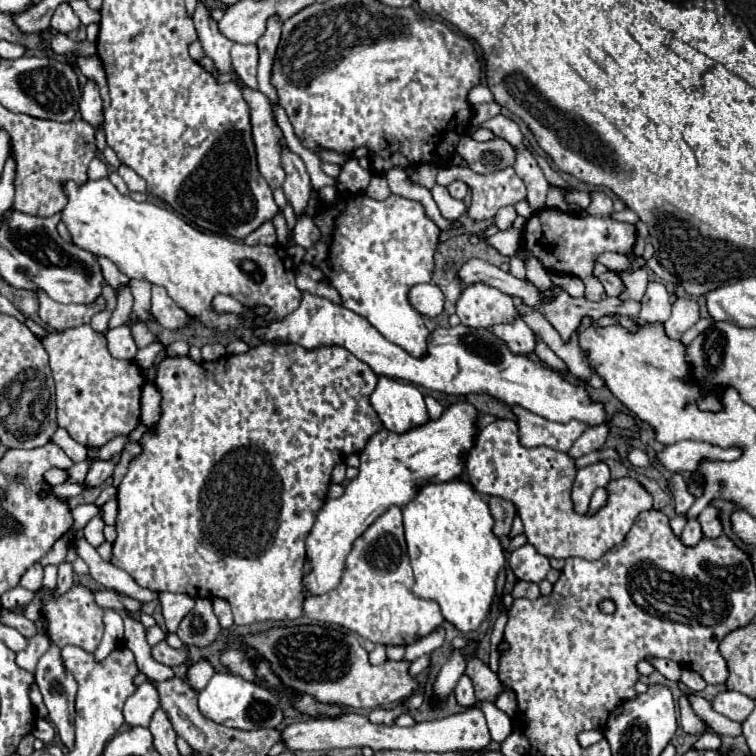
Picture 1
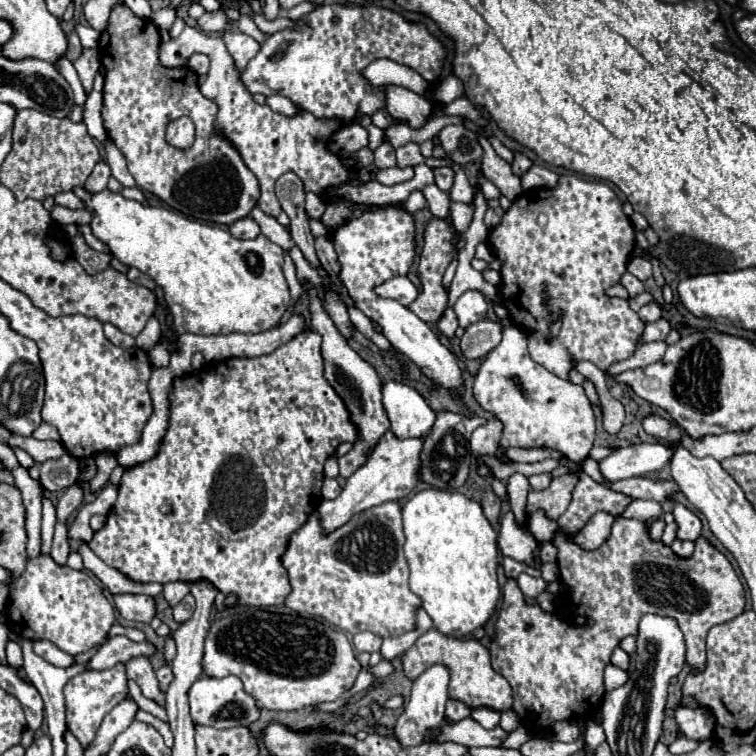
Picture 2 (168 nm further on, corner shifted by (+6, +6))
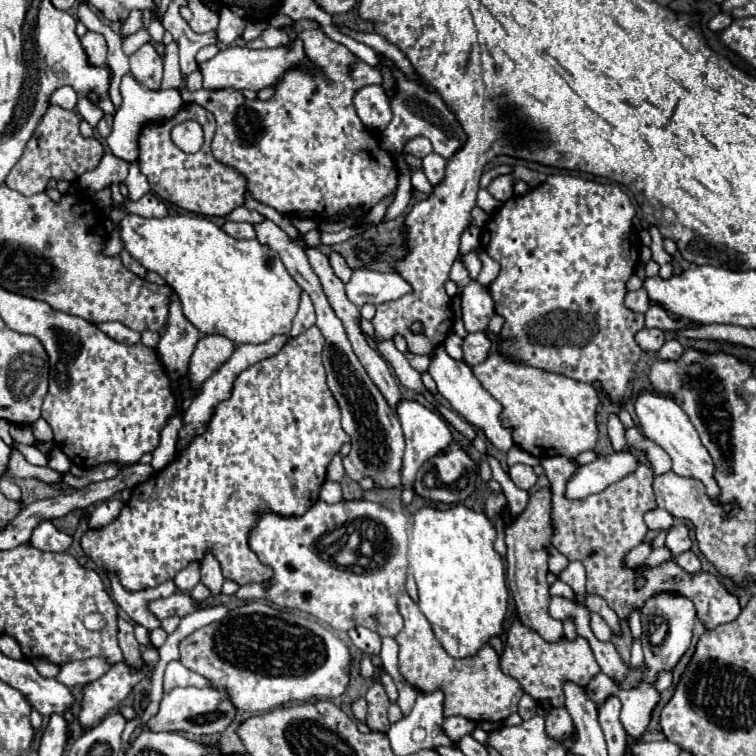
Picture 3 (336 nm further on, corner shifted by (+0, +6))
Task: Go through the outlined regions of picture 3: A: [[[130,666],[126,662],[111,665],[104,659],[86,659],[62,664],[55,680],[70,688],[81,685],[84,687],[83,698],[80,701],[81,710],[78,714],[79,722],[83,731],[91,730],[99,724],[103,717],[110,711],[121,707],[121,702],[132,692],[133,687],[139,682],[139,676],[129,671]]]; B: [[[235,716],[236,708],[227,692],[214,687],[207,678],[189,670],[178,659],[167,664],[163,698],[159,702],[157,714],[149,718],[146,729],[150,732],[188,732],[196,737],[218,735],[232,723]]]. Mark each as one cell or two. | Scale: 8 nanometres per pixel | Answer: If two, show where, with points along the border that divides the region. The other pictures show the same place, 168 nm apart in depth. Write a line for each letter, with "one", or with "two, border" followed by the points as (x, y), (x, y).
A: two, border (112, 665), (106, 672), (97, 679), (87, 683), (84, 687)
B: two, border (213, 687), (177, 686), (164, 692)

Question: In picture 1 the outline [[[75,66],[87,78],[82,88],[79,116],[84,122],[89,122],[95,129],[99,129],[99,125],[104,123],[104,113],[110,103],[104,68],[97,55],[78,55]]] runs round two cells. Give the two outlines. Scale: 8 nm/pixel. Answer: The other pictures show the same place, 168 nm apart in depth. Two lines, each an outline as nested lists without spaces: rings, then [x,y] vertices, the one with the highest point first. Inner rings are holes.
[[[78,55],[76,58],[76,67],[81,70],[81,74],[84,74],[87,79],[94,80],[100,88],[100,95],[103,100],[102,112],[106,112],[106,108],[110,103],[108,85],[106,80],[106,74],[103,66],[101,65],[100,59],[97,55],[84,56]]]
[[[86,79],[82,88],[82,99],[79,103],[79,116],[84,122],[89,122],[95,129],[104,123],[103,100],[100,95],[100,88],[94,80]]]

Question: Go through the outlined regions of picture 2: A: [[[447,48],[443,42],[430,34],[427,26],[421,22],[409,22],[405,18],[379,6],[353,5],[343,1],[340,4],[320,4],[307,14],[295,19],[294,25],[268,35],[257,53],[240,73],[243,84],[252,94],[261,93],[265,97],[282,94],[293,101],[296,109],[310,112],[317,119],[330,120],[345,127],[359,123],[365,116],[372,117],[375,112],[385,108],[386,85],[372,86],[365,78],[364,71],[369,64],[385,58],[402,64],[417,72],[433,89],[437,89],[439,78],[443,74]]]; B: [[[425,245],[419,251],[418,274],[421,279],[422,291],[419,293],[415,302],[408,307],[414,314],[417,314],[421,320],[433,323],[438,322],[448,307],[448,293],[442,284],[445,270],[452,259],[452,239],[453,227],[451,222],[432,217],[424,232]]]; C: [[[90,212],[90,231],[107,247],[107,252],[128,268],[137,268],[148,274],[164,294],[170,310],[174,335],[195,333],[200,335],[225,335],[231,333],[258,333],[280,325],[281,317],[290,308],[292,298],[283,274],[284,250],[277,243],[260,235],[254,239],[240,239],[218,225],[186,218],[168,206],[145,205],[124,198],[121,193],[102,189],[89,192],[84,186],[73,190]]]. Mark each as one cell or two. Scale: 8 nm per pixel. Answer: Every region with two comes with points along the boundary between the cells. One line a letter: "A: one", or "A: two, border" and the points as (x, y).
A: one
B: one
C: one

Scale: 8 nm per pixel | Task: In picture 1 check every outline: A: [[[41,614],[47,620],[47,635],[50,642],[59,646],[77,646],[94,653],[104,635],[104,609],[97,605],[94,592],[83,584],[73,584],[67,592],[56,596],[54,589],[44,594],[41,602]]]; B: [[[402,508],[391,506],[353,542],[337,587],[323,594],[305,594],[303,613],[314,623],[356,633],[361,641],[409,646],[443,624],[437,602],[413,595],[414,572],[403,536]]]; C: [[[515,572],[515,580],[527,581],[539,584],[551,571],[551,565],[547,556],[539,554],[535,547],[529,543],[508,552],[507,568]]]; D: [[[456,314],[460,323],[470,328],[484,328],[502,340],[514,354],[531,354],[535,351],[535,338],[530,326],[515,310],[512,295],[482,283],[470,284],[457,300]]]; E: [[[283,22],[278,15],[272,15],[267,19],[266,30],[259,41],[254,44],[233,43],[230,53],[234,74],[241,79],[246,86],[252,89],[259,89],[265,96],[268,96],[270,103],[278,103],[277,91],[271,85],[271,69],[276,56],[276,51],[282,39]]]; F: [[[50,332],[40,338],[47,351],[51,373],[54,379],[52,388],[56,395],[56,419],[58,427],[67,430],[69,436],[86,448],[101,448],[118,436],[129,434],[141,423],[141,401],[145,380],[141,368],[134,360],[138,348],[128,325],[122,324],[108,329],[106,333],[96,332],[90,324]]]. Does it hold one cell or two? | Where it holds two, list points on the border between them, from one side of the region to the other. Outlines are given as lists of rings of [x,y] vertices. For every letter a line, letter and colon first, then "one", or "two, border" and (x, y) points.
A: one
B: one
C: one
D: two, border (520, 317), (513, 321), (495, 323), (486, 328)
E: two, border (256, 43), (257, 70), (255, 77), (258, 88)
F: two, border (106, 333), (107, 349), (115, 357), (133, 359)

